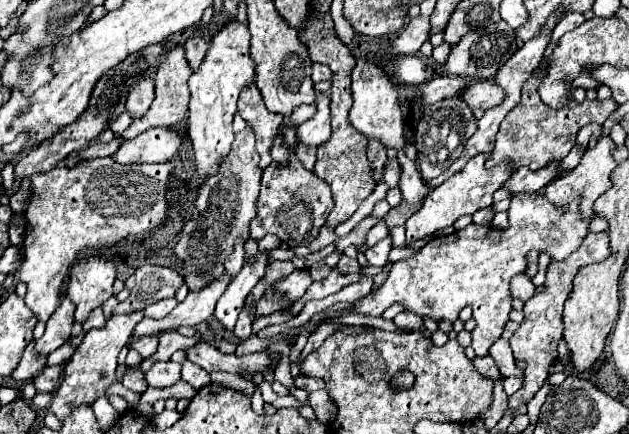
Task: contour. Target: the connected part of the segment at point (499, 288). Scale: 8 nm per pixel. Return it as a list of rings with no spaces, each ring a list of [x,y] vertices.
[[[538,192],[536,194],[516,194],[512,198],[508,214],[510,214],[510,228],[508,230],[492,230],[490,228],[488,234],[484,234],[484,226],[470,224],[464,230],[458,230],[450,236],[434,238],[418,254],[396,262],[388,274],[388,280],[376,292],[372,292],[370,296],[356,302],[356,310],[352,310],[352,312],[360,312],[360,314],[368,314],[368,316],[382,316],[382,312],[386,308],[390,308],[394,302],[402,302],[406,306],[406,310],[414,310],[420,316],[426,314],[434,320],[444,318],[448,322],[454,322],[458,318],[460,310],[464,306],[470,306],[473,311],[473,319],[476,322],[476,326],[471,332],[471,346],[477,356],[488,356],[490,346],[500,338],[500,334],[504,332],[504,326],[508,322],[508,314],[512,310],[510,280],[517,274],[526,273],[528,264],[526,254],[530,250],[546,250],[550,254],[550,258],[554,258],[554,260],[568,258],[582,244],[584,236],[588,234],[588,226],[594,218],[594,216],[582,218],[580,198],[574,198],[566,206],[554,206]]]

